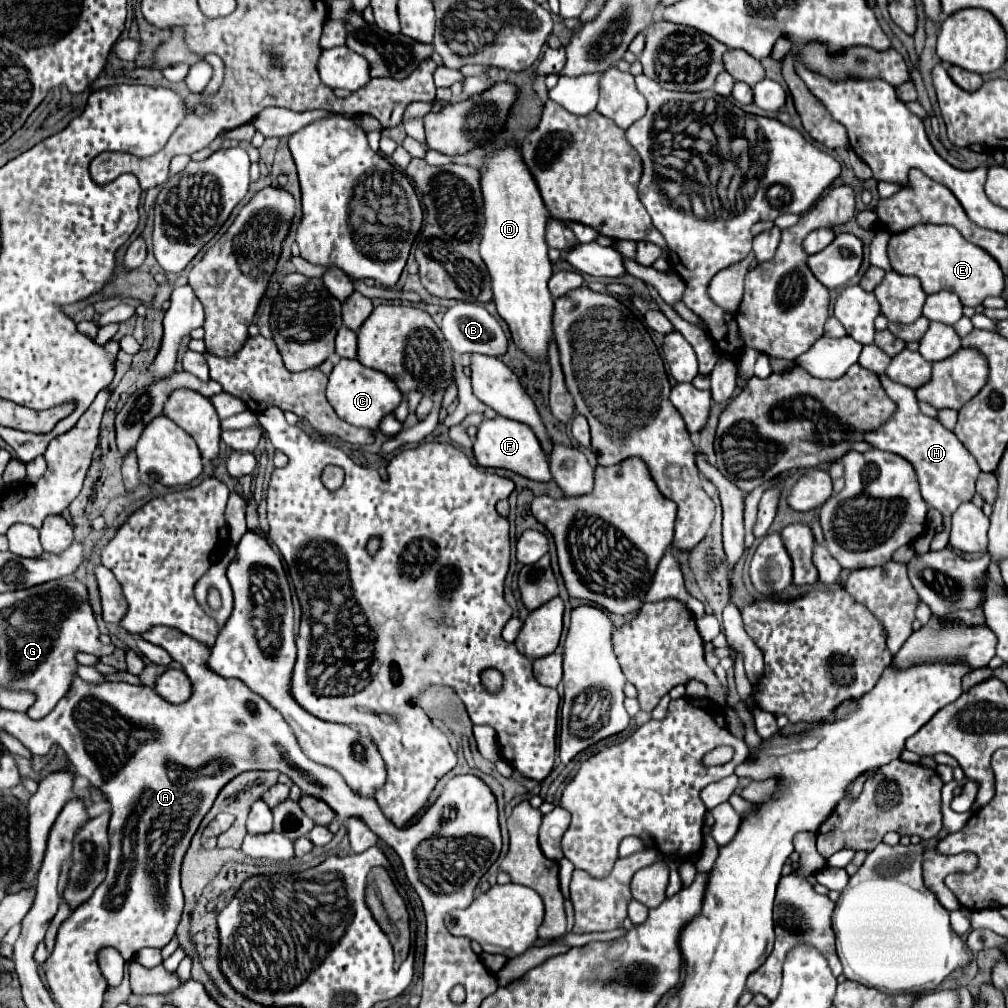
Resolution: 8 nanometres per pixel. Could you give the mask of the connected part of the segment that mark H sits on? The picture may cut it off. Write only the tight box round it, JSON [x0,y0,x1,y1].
[864,374,980,550]

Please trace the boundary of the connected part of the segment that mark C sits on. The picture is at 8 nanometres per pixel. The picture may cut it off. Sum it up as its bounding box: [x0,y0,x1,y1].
[328,358,402,430]

